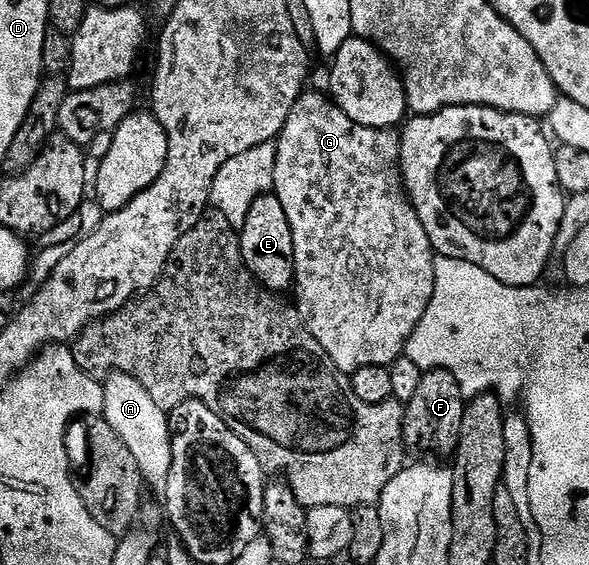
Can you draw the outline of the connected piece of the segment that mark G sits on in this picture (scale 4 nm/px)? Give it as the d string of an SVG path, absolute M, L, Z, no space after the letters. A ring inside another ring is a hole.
M306 90L297 98L297 105L285 123L285 129L276 141L277 162L275 164L275 178L273 179L273 192L279 198L283 210L287 214L287 222L291 222L291 234L295 242L295 266L297 279L295 293L297 292L296 307L299 309L305 327L327 350L331 362L340 372L352 374L360 368L383 368L389 366L402 355L409 337L417 331L423 314L433 297L435 286L435 266L433 261L435 253L431 242L427 238L427 230L423 230L423 222L419 222L419 214L413 209L413 201L405 191L405 181L401 179L401 138L392 128L373 129L357 125L333 102L324 92Z

